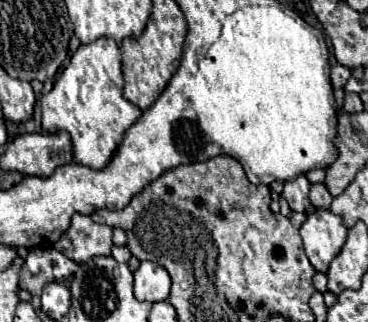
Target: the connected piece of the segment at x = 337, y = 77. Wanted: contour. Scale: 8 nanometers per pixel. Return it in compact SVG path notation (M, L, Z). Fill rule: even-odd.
M335 63L335 65L331 67L331 83L333 83L335 89L341 89L341 87L349 81L349 77L351 77L351 71L345 69L343 65Z

